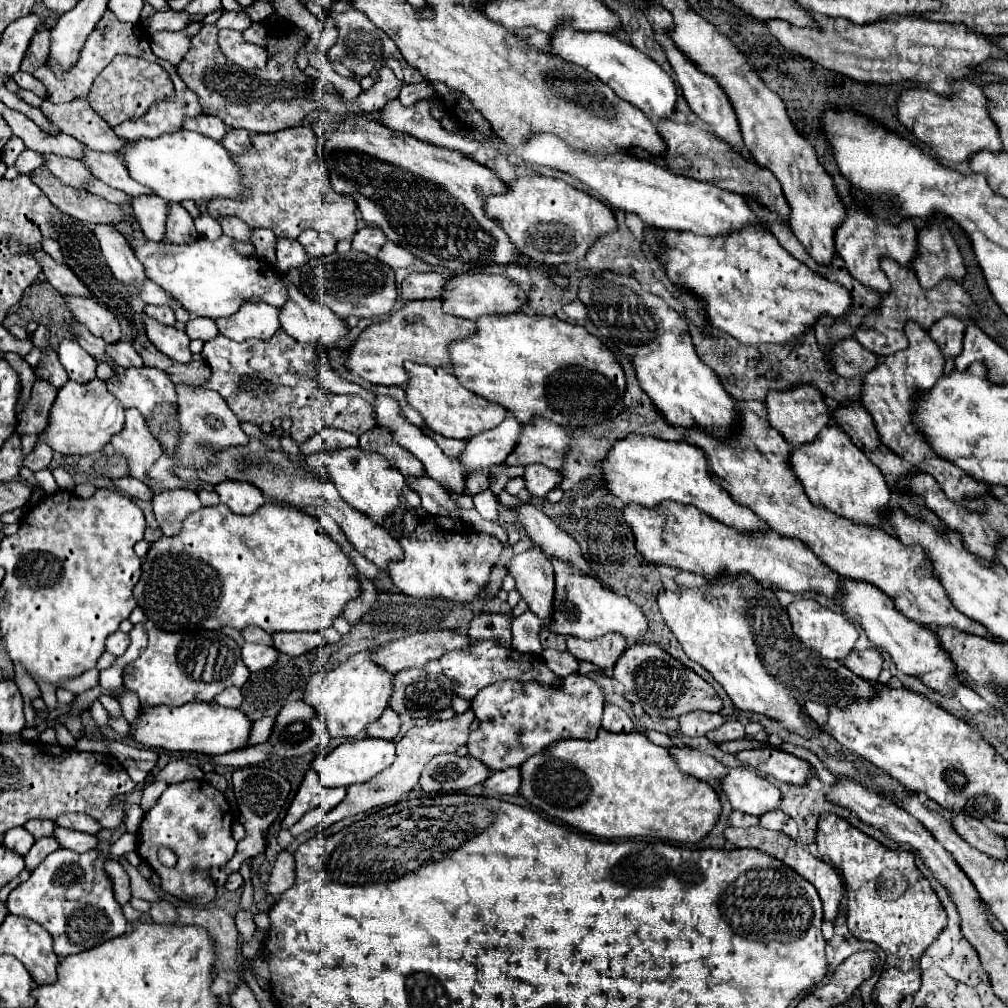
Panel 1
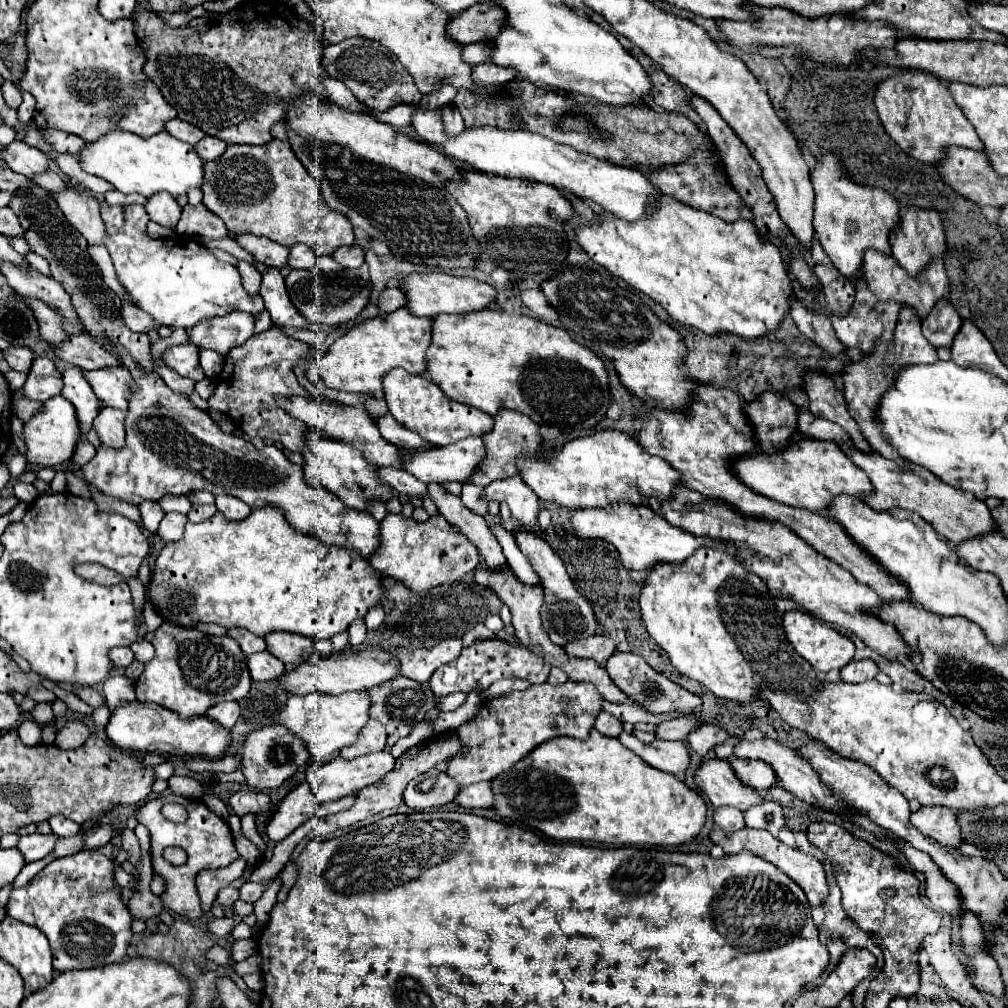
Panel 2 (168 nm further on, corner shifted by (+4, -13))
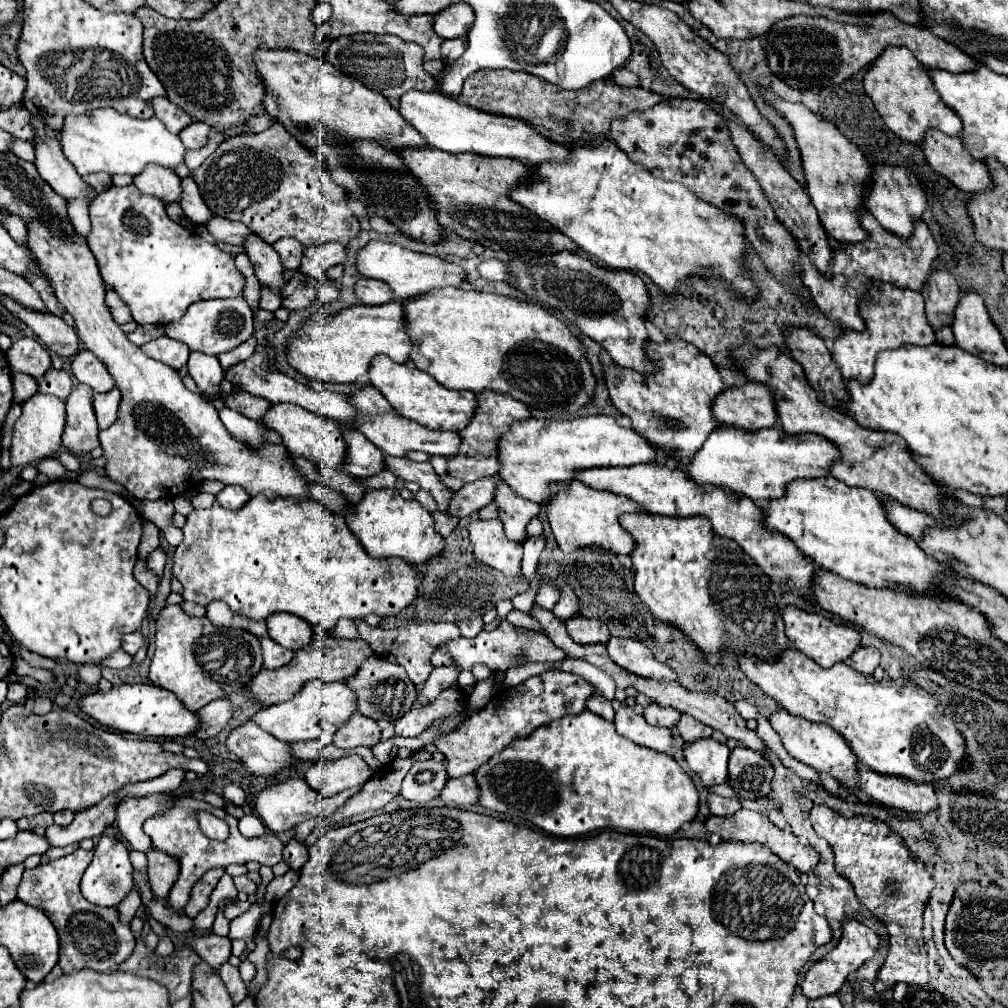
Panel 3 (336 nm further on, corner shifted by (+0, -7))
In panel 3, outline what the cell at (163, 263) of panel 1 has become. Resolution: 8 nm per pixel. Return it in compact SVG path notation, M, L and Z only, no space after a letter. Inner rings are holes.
M132 184L124 188L110 186L106 192L98 194L90 202L90 222L92 230L88 234L88 246L98 262L102 280L122 298L138 324L166 326L180 320L188 306L198 300L234 298L244 292L244 276L238 272L230 254L224 254L202 236L172 222L166 214L166 206L156 196L142 194Z

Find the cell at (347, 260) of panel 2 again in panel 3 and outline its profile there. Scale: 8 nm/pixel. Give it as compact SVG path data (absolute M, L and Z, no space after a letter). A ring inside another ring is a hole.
M326 242L304 250L300 272L306 278L322 278L330 266L342 264L346 258L346 246L342 242Z

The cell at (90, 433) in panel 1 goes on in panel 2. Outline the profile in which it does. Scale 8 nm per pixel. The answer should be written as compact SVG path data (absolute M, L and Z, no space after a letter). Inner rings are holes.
M62 396L50 398L44 404L44 408L24 424L28 460L32 464L40 466L40 468L58 468L64 462L70 462L72 456L74 456L74 450L76 450L76 446L80 442L80 436L82 436L82 430L80 430L80 422L78 422L76 410Z

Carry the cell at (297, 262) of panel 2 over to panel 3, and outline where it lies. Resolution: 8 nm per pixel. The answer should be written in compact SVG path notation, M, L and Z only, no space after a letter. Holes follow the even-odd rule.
M282 238L272 248L278 252L284 268L296 270L300 266L300 258L302 258L304 246L298 240L294 240L294 238Z

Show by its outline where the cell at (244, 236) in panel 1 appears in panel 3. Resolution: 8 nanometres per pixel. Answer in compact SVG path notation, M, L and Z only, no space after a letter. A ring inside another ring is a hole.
M186 176L180 180L182 184L182 196L180 196L180 206L184 214L194 222L194 224L206 224L212 216L212 212L206 208L206 204L200 198L198 186L192 180L192 176Z

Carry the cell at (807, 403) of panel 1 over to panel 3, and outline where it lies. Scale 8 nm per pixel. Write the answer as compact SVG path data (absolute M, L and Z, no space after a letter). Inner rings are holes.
M756 382L722 390L714 398L712 412L720 424L742 428L746 432L770 428L778 422L772 392Z

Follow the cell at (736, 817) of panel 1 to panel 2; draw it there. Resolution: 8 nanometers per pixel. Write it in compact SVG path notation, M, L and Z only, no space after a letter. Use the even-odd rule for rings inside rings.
M728 806L716 810L714 824L716 824L716 828L726 830L726 832L736 832L736 830L742 830L746 826L742 812L734 810L734 808L728 808Z

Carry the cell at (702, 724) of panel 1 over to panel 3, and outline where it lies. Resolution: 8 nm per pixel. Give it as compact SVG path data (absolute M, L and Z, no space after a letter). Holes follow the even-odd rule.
M648 704L644 708L644 718L648 724L652 726L664 726L664 728L670 728L678 722L680 718L680 712L676 708L662 708L660 704Z

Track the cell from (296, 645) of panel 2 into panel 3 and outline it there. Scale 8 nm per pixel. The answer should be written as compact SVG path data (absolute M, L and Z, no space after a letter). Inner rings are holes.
M286 612L272 614L266 618L266 624L268 624L268 636L280 646L286 646L294 652L308 646L310 638L314 636L312 626L294 614Z

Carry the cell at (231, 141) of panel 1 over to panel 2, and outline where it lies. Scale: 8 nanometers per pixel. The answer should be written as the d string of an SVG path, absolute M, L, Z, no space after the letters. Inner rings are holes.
M206 136L206 138L204 138L202 142L198 142L194 148L198 150L198 154L200 154L206 162L210 162L210 160L220 158L220 156L226 152L228 144L226 144L226 142L222 142L222 140L218 140L218 138Z

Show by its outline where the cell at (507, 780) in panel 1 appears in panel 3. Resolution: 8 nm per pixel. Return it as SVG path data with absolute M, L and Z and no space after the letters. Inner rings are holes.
M460 776L460 778L448 778L440 796L446 806L464 808L468 804L478 802L478 786L474 776Z

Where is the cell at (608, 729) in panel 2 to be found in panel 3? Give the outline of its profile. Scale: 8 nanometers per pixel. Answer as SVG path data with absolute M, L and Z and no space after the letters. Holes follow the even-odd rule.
M594 694L590 696L590 700L586 700L586 708L606 720L614 720L614 708L610 704L608 698L604 698L602 694Z

